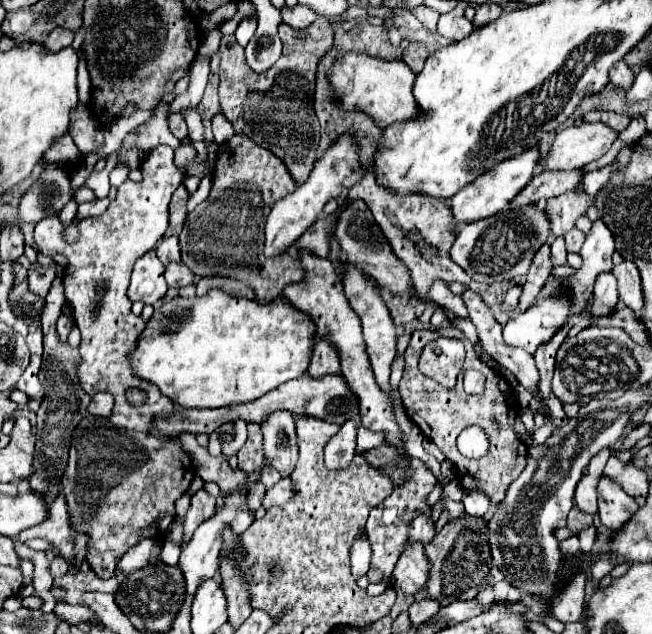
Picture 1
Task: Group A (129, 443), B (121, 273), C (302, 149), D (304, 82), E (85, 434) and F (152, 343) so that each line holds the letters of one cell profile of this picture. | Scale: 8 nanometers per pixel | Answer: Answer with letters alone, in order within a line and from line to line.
A E
B
C D
F

